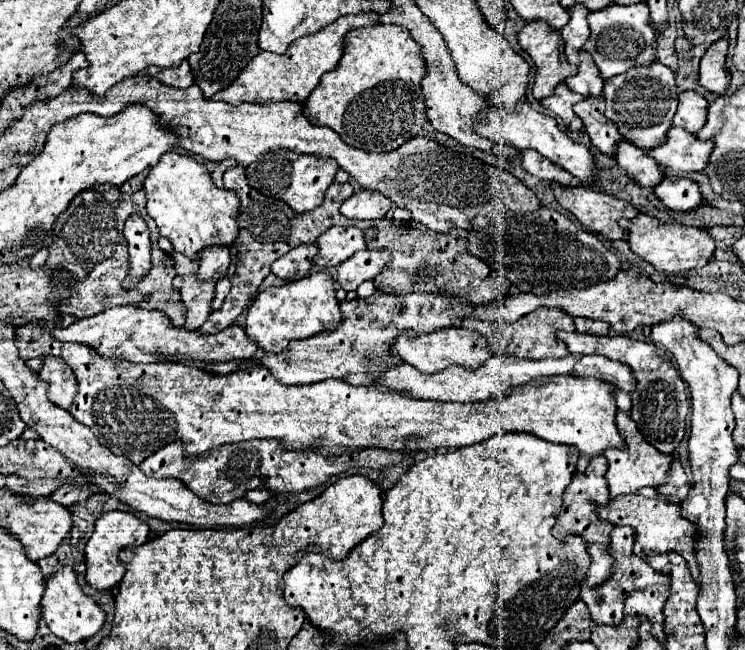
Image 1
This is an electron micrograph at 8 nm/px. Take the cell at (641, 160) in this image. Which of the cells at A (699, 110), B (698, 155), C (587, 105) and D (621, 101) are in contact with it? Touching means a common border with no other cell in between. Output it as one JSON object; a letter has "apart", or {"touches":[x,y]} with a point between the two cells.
{"A":"apart","B":{"touches":[655,161]},"C":{"touches":[616,147]},"D":{"touches":[634,143]}}

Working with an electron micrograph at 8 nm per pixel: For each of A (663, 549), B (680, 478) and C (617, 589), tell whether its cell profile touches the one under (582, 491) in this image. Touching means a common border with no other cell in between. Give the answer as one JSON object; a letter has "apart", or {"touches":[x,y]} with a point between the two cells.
{"A":{"touches":[598,516]},"B":"apart","C":{"touches":[611,565]}}

